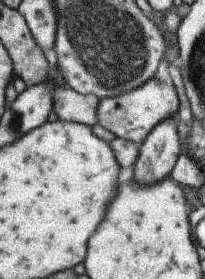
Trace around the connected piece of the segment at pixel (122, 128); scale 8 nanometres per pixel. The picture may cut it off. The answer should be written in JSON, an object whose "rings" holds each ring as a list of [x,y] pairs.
{"rings":[[[153,77],[128,93],[99,100],[96,106],[96,123],[115,138],[141,145],[151,129],[164,118],[173,117],[177,108],[178,100],[172,84],[161,83]]]}

